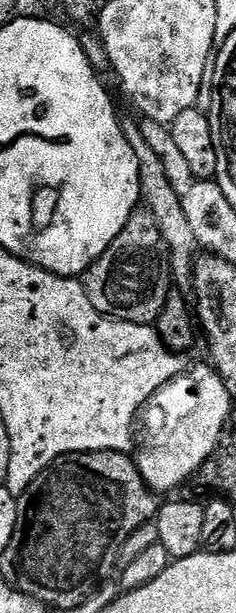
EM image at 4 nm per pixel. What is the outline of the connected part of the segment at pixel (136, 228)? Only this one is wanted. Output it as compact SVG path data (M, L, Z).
M137 210L132 213L132 217L128 220L128 225L118 234L118 238L114 238L114 242L110 242L110 246L95 262L84 271L82 283L86 290L86 298L90 298L90 302L94 306L94 310L98 310L103 316L110 316L113 320L125 320L126 322L134 322L135 324L155 325L156 319L162 314L162 310L166 306L166 298L168 293L173 291L174 281L172 278L172 263L170 262L170 254L166 242L162 238L162 230L158 230L154 214L147 210Z

